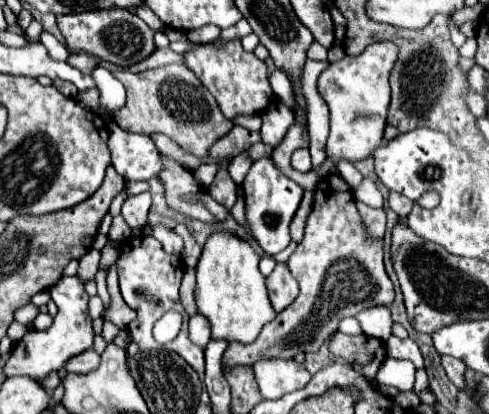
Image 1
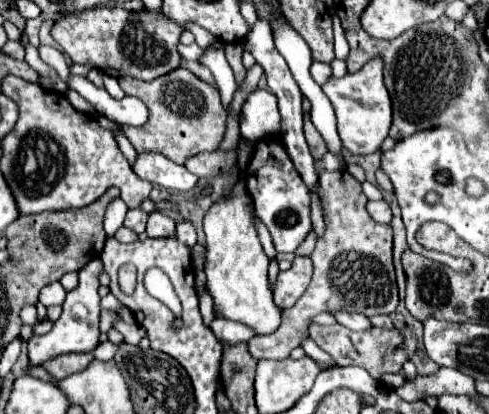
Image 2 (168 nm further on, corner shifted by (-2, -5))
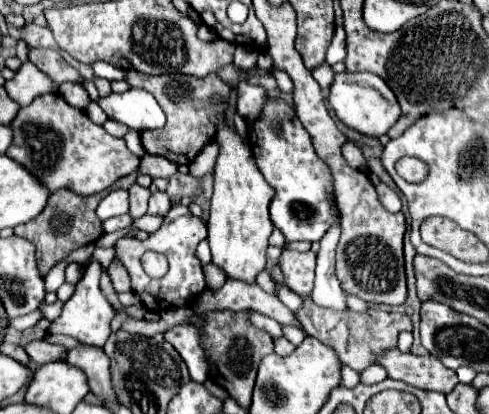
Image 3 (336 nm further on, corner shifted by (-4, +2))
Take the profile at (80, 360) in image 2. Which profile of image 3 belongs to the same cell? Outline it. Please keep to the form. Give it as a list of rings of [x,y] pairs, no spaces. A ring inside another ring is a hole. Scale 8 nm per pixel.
[[[30,341],[30,343],[24,345],[24,351],[28,353],[28,357],[34,365],[44,365],[48,361],[58,361],[58,359],[62,359],[62,353],[66,353],[64,347],[50,345],[46,341]]]

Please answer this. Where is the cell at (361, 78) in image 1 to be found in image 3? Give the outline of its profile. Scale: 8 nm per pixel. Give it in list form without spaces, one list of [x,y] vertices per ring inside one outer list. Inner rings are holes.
[[[344,71],[344,73],[334,75],[334,83],[330,87],[328,101],[344,125],[356,129],[358,133],[372,135],[372,137],[384,135],[400,117],[400,105],[396,101],[396,95],[384,83],[384,79],[380,79],[374,73],[348,73],[348,71]]]

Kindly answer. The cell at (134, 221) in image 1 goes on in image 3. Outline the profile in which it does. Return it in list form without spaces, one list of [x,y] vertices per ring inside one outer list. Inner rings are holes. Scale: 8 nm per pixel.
[[[118,215],[118,217],[112,217],[112,219],[106,219],[102,223],[102,229],[104,233],[114,233],[114,231],[120,231],[120,229],[126,229],[132,225],[132,217],[130,215]]]

